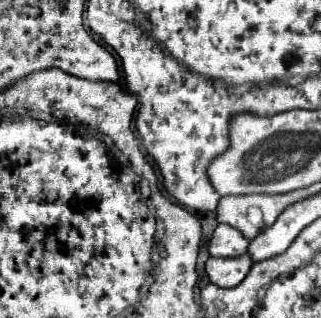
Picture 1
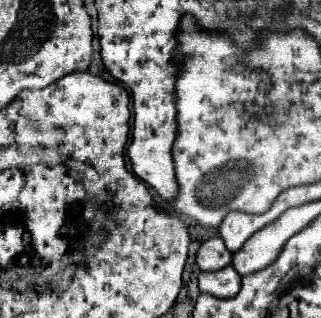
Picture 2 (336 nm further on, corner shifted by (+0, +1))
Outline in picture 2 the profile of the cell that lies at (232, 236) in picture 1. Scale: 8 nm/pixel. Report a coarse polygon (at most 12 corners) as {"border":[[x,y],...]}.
{"border":[[221,237],[207,239],[197,251],[201,271],[231,263]]}

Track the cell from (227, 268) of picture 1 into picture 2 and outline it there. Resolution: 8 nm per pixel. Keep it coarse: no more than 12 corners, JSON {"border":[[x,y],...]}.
{"border":[[227,265],[199,273],[201,293],[233,297],[241,275]]}

